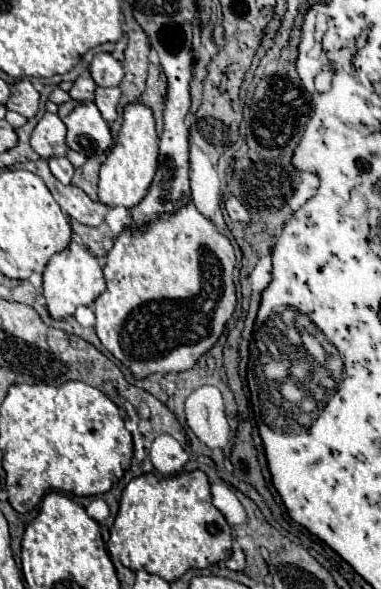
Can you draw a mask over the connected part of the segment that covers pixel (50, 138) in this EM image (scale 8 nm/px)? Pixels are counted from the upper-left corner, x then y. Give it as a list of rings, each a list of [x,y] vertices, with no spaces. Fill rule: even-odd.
[[[46,112],[30,136],[30,146],[40,154],[40,158],[52,158],[52,156],[64,156],[68,146],[64,142],[66,126],[56,116]]]

